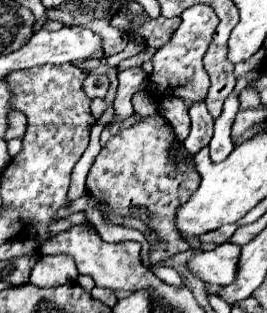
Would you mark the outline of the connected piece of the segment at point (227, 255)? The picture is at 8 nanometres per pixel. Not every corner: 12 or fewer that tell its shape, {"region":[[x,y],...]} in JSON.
{"region":[[237,244],[199,252],[189,268],[209,284],[227,286],[239,268]]}

